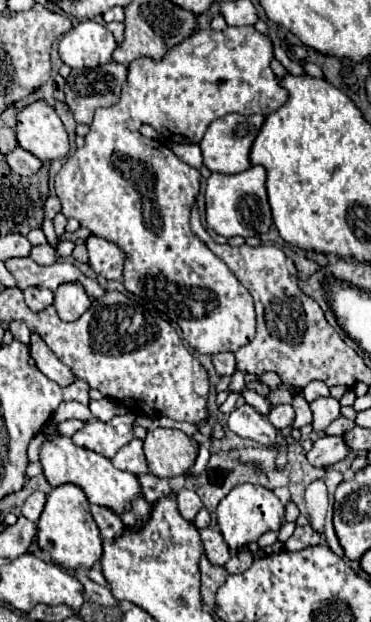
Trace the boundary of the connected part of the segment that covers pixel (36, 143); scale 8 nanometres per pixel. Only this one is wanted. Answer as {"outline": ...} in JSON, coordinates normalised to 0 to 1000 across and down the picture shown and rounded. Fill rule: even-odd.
{"outline":[[[94,164],[46,183],[46,228],[73,244],[94,248],[111,260],[164,257],[186,244],[186,219],[148,183],[121,164]]]}

